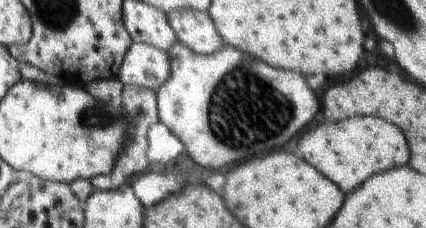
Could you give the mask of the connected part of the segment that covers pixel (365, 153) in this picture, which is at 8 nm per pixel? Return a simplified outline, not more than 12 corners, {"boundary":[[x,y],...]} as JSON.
{"boundary":[[349,116],[304,130],[298,156],[344,194],[406,166],[386,119]]}

